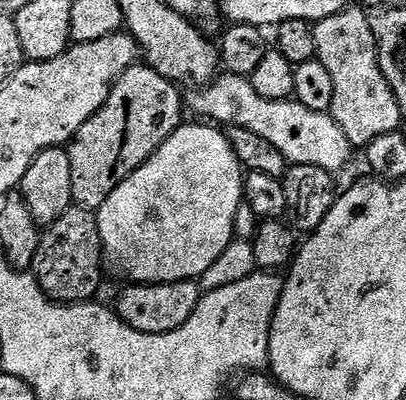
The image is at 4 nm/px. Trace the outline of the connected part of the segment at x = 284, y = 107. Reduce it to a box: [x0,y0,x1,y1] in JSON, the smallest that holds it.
[189,74,353,173]

